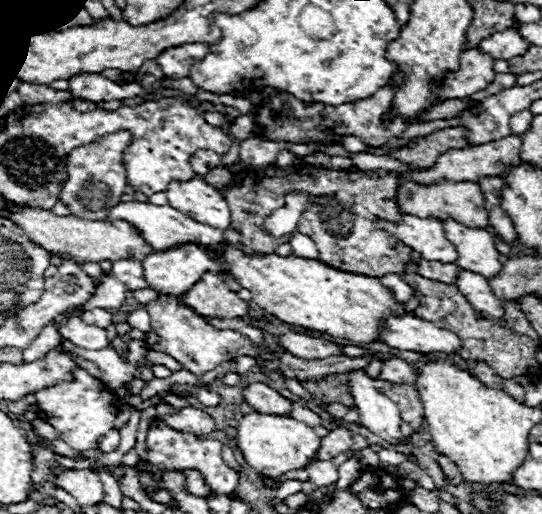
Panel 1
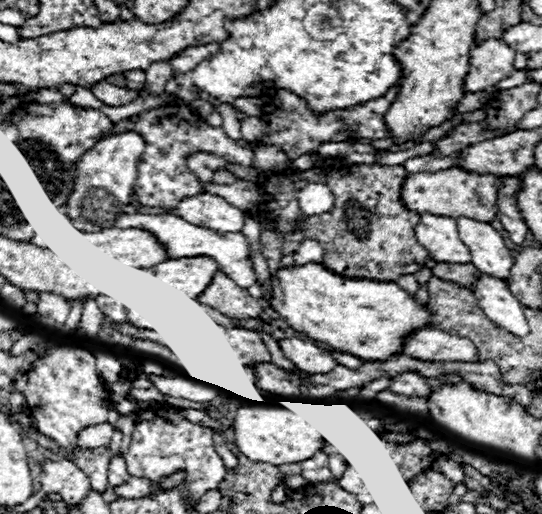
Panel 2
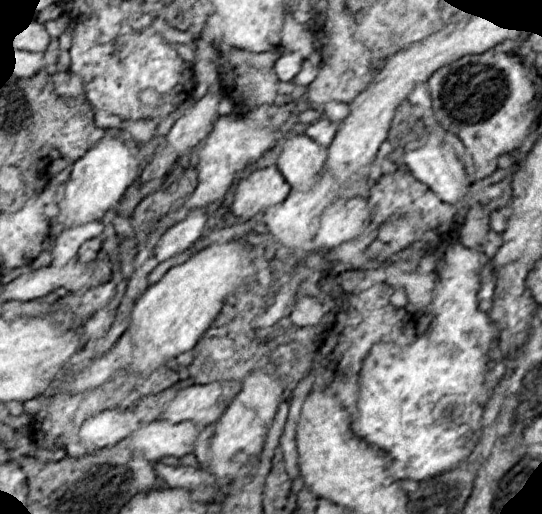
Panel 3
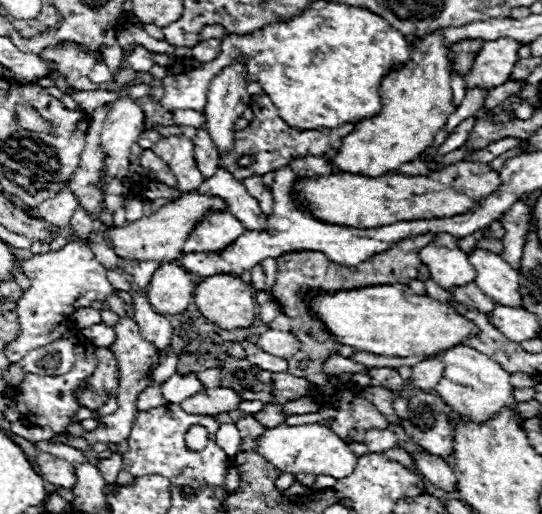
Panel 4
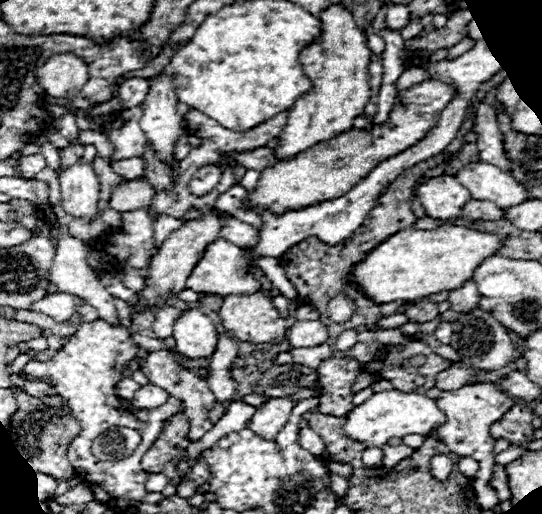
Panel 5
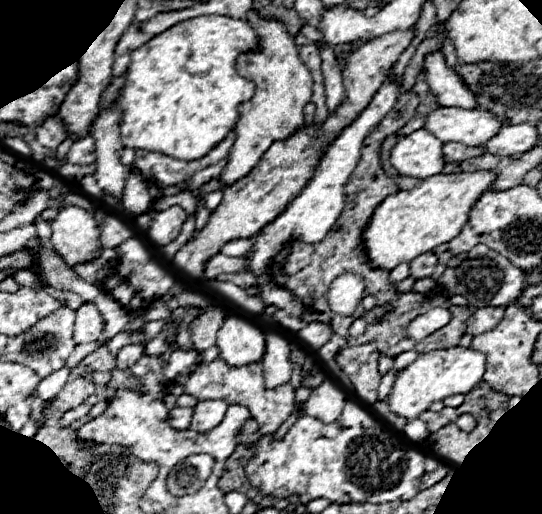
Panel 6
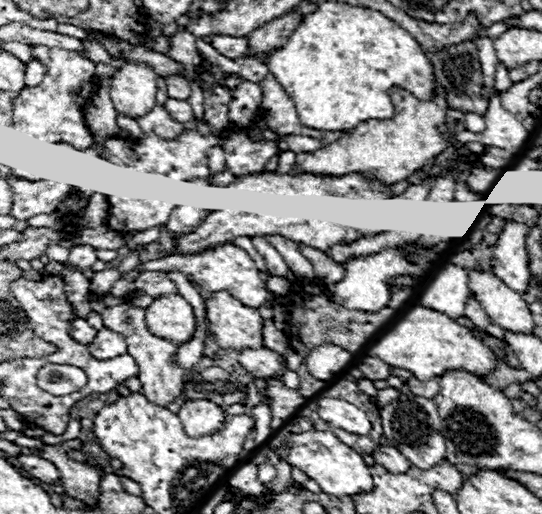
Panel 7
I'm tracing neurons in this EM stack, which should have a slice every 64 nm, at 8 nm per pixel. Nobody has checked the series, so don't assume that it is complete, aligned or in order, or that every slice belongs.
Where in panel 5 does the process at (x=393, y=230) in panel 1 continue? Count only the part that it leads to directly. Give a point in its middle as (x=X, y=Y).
(x=441, y=196)

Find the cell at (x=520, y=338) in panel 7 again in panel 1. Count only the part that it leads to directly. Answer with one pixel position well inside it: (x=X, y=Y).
(x=474, y=288)

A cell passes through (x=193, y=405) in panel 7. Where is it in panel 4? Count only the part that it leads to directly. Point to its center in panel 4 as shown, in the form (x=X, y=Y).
(x=212, y=401)

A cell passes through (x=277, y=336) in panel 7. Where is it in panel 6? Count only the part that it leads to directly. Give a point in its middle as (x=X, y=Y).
(x=281, y=316)

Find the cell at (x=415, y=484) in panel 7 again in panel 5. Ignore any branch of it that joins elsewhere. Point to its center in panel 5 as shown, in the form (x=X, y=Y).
(x=470, y=411)

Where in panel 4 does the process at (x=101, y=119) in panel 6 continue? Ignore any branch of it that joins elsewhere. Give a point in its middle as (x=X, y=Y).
(x=227, y=100)

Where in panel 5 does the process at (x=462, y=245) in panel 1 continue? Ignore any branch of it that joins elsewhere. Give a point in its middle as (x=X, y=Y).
(x=486, y=182)

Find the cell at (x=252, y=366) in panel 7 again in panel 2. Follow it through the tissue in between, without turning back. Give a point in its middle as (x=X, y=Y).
(x=307, y=358)

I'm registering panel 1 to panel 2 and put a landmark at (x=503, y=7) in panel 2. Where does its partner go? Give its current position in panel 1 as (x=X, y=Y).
(x=487, y=15)

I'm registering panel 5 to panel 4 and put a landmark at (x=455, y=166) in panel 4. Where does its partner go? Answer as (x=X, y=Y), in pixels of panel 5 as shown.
(x=400, y=98)

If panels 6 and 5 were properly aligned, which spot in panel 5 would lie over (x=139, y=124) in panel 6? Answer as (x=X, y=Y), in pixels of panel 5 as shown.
(x=199, y=82)

